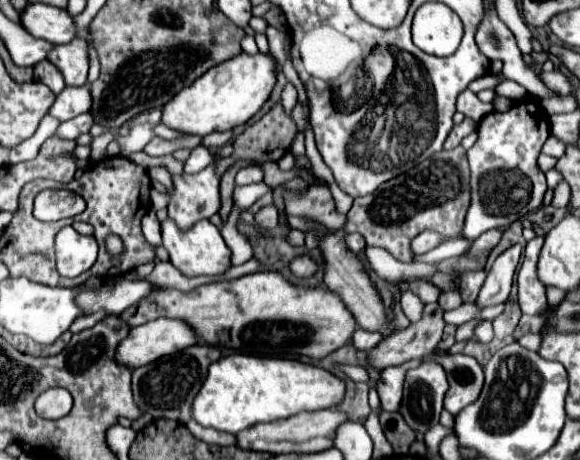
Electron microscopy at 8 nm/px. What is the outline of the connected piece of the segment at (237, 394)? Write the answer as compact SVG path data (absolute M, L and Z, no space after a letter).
M227 355L211 363L209 375L191 405L191 417L217 431L237 435L257 423L287 419L301 411L319 411L343 401L345 383L335 375L295 359Z

